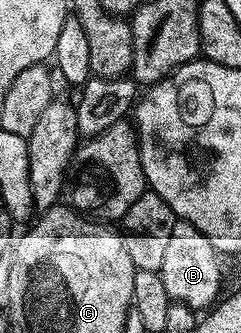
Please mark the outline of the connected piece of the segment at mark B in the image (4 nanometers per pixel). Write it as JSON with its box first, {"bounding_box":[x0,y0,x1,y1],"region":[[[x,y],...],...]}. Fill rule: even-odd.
{"bounding_box":[159,219,221,310],"region":[[[177,219],[159,270],[162,286],[166,286],[168,297],[173,302],[185,304],[186,307],[193,310],[211,309],[221,295],[219,259],[221,260],[221,257],[215,246],[194,225],[186,223],[185,220]]]}

